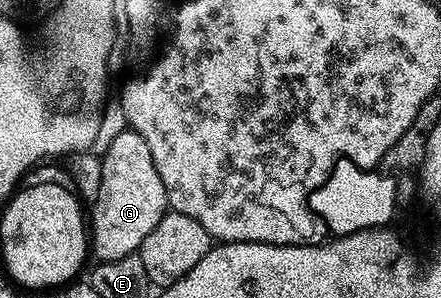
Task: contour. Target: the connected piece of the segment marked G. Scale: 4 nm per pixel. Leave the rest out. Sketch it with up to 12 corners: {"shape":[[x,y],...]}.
{"shape":[[118,134],[90,204],[91,255],[133,255],[167,211],[146,138]]}

